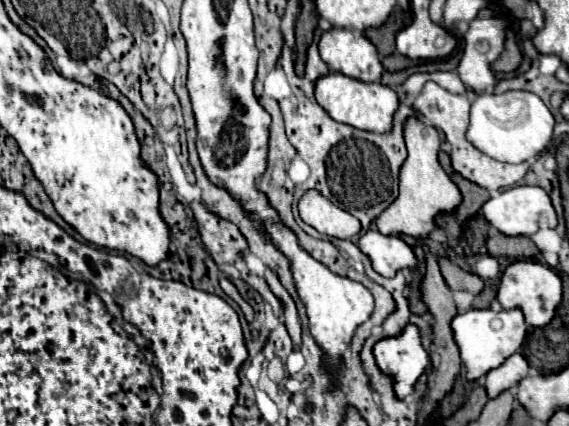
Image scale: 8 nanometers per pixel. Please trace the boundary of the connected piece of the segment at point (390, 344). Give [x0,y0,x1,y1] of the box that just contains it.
[374,325,428,399]

